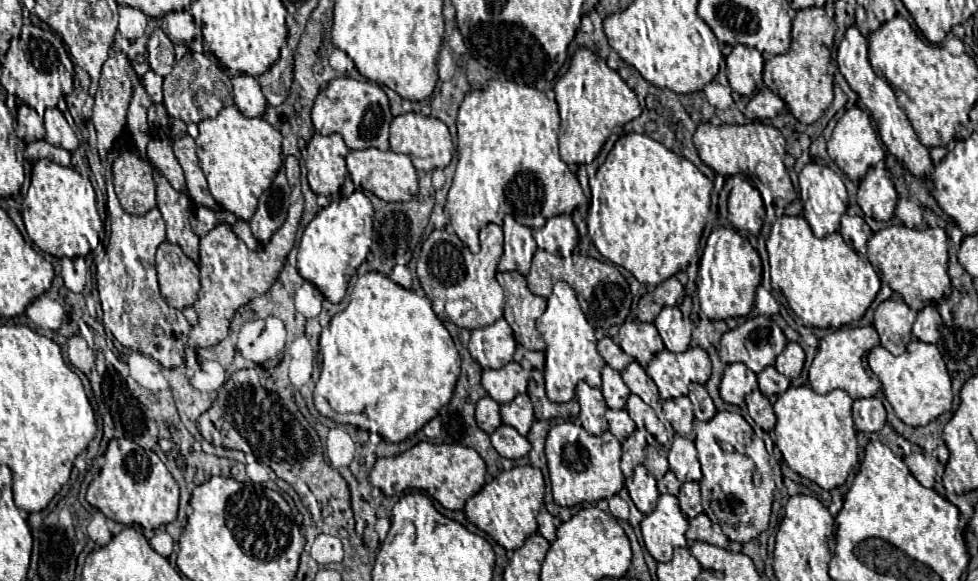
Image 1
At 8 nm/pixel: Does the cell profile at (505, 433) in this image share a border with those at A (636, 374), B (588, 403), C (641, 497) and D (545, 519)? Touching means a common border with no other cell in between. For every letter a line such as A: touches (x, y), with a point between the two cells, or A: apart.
A: apart
B: apart
C: apart
D: apart

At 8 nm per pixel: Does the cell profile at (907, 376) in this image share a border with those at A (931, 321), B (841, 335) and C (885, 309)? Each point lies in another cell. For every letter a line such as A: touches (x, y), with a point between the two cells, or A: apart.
A: touches (922, 340)
B: touches (871, 369)
C: touches (896, 354)

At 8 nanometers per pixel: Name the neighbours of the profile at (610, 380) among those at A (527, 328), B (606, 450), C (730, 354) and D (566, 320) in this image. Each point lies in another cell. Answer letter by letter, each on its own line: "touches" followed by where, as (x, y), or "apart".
A: apart
B: apart
C: apart
D: touches (600, 376)

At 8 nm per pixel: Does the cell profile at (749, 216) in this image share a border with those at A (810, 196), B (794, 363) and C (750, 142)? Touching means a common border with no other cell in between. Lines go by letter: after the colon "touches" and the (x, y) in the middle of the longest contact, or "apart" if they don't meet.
A: apart
B: apart
C: touches (761, 196)

